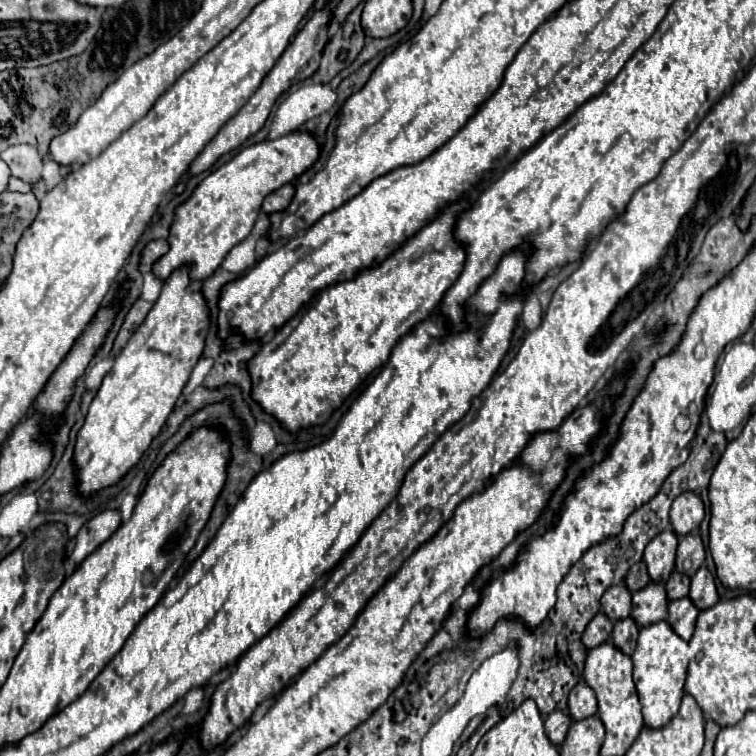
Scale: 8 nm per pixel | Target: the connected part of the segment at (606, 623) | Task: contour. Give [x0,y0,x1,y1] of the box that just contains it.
[582,613,612,649]

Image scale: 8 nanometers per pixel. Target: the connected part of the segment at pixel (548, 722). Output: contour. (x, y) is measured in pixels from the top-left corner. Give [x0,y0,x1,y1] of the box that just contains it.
[544,711,572,747]

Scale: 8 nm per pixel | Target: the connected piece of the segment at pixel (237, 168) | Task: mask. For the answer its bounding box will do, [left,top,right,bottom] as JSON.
[152,131,320,281]

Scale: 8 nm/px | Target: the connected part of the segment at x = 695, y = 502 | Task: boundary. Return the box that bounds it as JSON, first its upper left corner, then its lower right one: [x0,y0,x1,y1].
[670,491,704,537]

